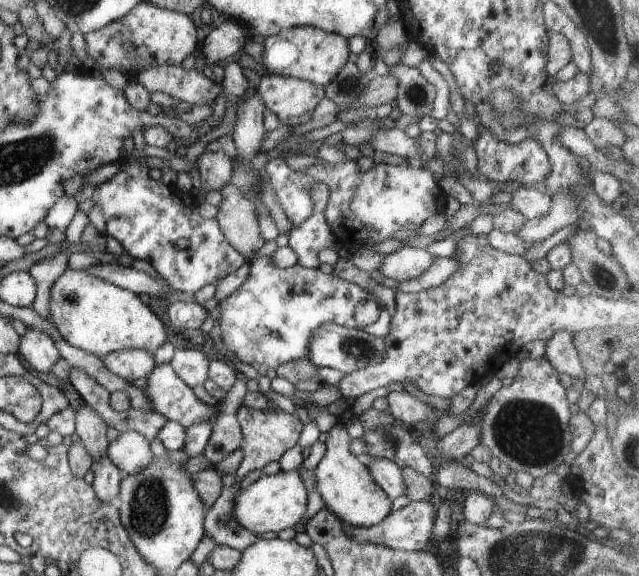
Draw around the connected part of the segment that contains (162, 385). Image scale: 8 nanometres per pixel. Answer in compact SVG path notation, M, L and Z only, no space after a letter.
M171 363L155 367L148 375L148 391L154 410L167 420L180 423L182 427L212 423L219 413L216 406L199 400L192 388L176 375Z

